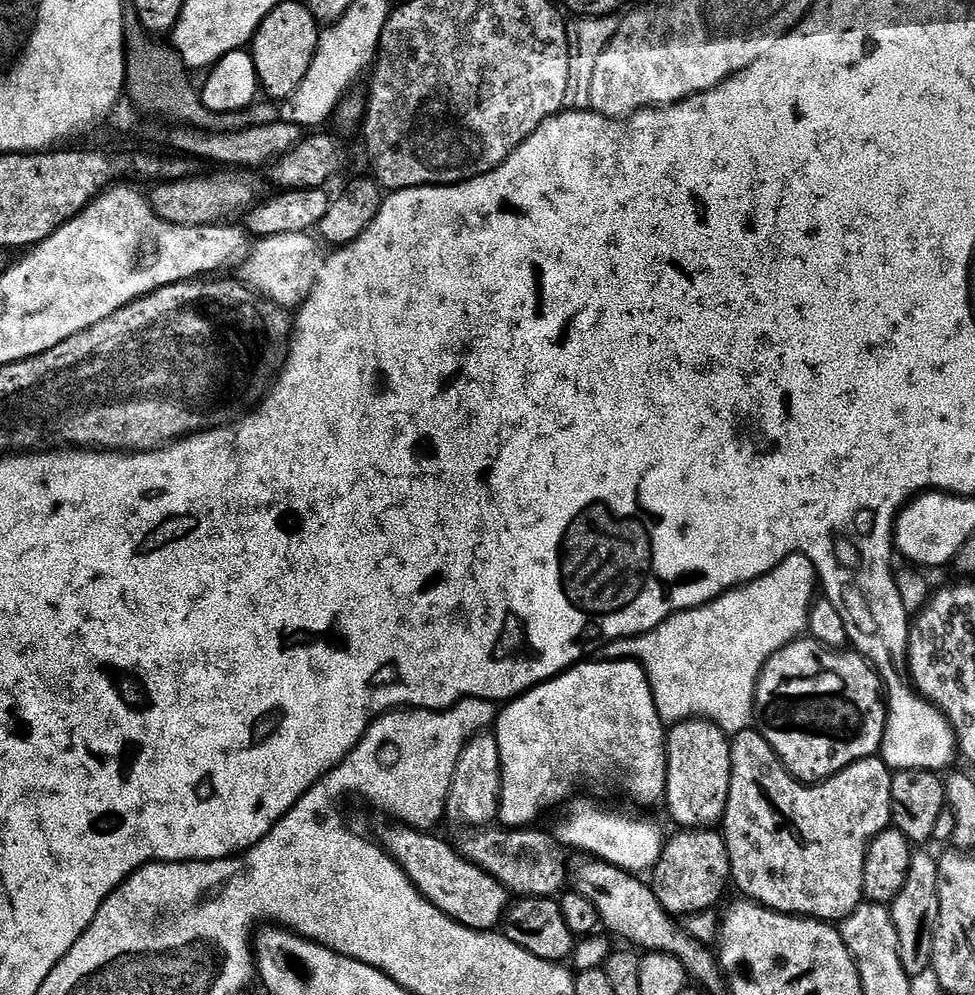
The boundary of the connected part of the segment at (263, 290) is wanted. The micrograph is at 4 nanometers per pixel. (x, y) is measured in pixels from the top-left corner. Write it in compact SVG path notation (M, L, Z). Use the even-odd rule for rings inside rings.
M305 232L257 239L246 259L239 265L239 279L285 310L298 308L309 296L322 263L317 245L317 239Z

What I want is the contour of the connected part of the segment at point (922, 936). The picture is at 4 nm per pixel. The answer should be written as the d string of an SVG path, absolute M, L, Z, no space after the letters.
M916 850L908 861L908 877L900 893L892 899L890 911L894 930L898 930L898 946L902 966L910 978L927 973L932 966L932 929L936 926L938 910L938 866L937 857L928 850Z

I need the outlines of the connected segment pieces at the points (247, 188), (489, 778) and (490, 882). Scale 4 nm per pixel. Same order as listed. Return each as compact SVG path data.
M220 174L214 178L189 176L185 180L163 181L155 186L148 197L156 216L171 225L180 226L219 223L222 218L249 211L260 196L252 181L230 174Z
M479 733L469 739L459 755L451 789L445 804L445 819L456 826L481 828L491 825L499 815L501 756L495 735Z
M392 822L389 825L389 828L384 828L380 832L378 837L380 847L400 865L400 869L410 878L413 886L438 910L442 910L451 920L457 920L462 926L472 928L476 932L493 931L503 921L510 905L510 893L493 876L486 874L486 870L465 860L453 845L451 848L446 841L432 836L436 834L431 831L409 828L399 822Z

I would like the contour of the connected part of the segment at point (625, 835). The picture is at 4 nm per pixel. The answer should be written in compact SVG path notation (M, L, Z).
M579 800L567 805L568 813L557 822L554 829L554 835L561 845L581 848L589 857L605 860L624 872L644 874L655 867L666 836L660 833L654 821L643 820L640 816L627 816L624 812L615 812L612 808L591 804L588 800Z

